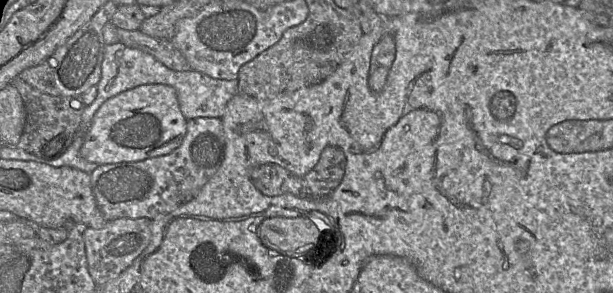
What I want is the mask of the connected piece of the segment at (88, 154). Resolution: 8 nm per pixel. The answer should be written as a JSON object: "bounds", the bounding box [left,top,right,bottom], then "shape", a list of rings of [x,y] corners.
{"bounds":[80,84,187,164],"shape":[[[146,84],[106,100],[95,113],[80,149],[83,159],[102,164],[137,162],[171,153],[180,146],[187,130],[175,89],[165,84]]]}

